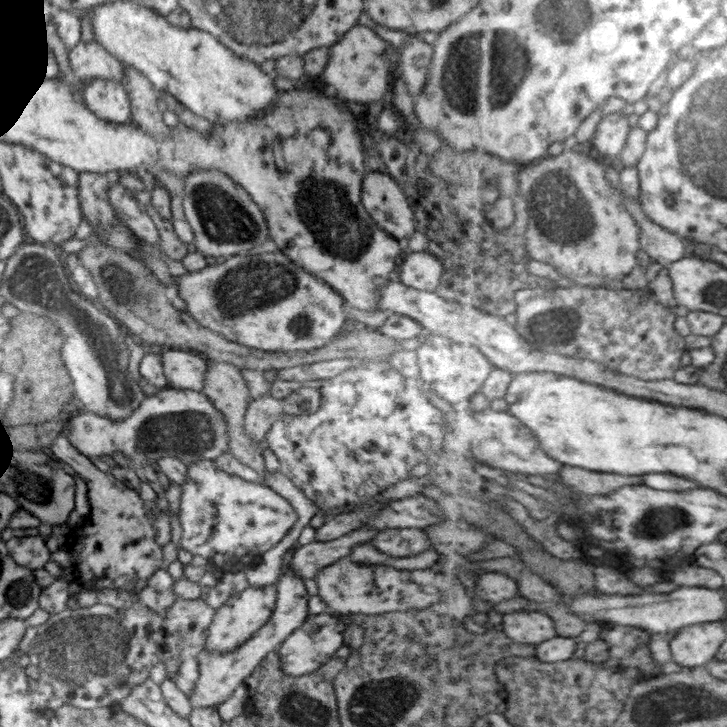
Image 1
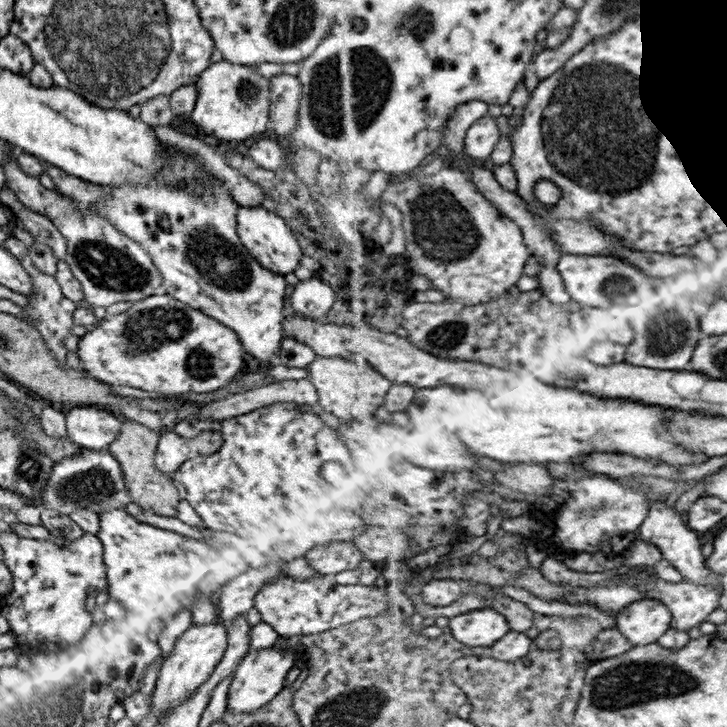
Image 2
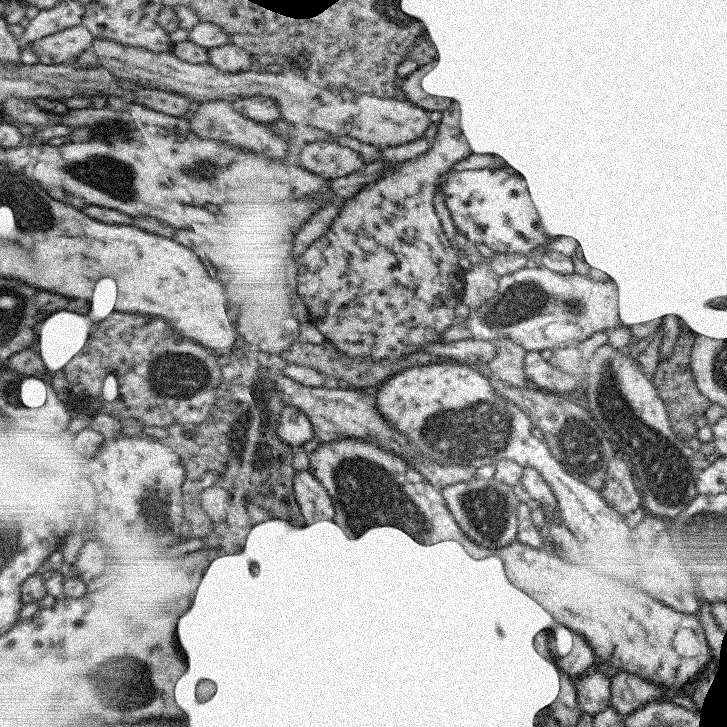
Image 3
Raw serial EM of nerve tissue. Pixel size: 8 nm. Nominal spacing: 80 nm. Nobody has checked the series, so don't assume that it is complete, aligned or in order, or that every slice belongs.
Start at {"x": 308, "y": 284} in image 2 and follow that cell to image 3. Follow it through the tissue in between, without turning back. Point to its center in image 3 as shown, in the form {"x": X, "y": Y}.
{"x": 295, "y": 429}

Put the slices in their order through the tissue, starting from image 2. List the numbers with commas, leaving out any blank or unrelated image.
2, 1, 3

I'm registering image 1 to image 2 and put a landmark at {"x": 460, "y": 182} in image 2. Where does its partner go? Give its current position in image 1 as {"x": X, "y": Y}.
{"x": 585, "y": 175}

